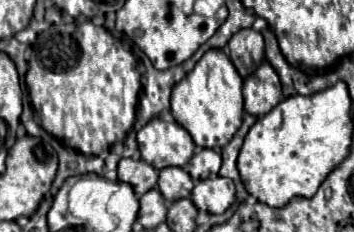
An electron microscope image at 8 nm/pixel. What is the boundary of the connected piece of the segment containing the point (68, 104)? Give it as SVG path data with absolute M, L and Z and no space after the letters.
M76 20L74 24L50 26L48 30L40 32L34 44L34 54L28 62L30 68L26 72L26 86L40 126L76 152L102 154L110 150L114 142L121 142L126 138L124 132L128 134L136 118L138 94L142 89L140 72L136 65L137 59L124 48L124 44L114 38L105 27L94 26L91 20Z

